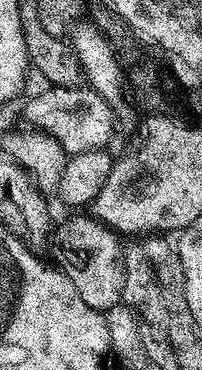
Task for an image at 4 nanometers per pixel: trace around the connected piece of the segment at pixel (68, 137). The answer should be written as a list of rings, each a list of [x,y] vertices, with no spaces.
[[[50,86],[26,106],[25,120],[31,127],[45,130],[66,150],[67,155],[109,147],[116,115],[94,90],[77,86]]]

